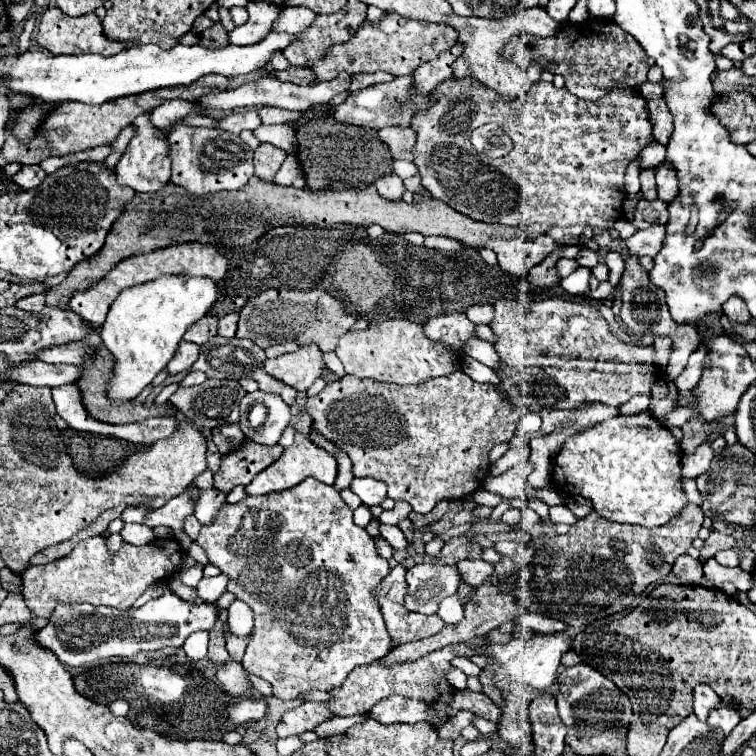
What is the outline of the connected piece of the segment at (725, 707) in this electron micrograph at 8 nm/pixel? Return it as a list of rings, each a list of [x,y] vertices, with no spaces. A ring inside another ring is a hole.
[[[724,699],[712,709],[712,715],[708,717],[708,725],[710,729],[722,729],[726,735],[730,735],[730,731],[736,727],[736,723],[740,723],[740,713],[736,703],[724,703]]]

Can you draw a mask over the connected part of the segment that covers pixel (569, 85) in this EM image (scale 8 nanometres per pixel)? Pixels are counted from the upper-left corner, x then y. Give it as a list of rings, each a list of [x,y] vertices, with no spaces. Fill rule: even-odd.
[[[588,19],[582,25],[562,25],[554,37],[546,39],[516,35],[506,45],[504,55],[524,69],[528,69],[532,61],[540,61],[542,67],[552,63],[550,69],[566,79],[566,89],[582,99],[598,99],[614,81],[620,81],[626,87],[636,87],[646,81],[646,73],[654,65],[654,59],[648,59],[640,43],[612,23],[612,19]]]

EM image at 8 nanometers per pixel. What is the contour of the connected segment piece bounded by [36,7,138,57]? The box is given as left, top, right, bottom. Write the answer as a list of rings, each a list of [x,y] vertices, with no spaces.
[[[48,7],[42,17],[40,17],[40,27],[38,27],[38,35],[36,35],[38,45],[42,45],[44,49],[48,49],[52,55],[78,55],[78,53],[100,53],[104,57],[116,55],[122,49],[128,47],[136,47],[138,43],[120,43],[114,39],[108,39],[104,35],[104,27],[102,27],[102,19],[96,13],[88,13],[82,17],[68,17],[60,7]]]

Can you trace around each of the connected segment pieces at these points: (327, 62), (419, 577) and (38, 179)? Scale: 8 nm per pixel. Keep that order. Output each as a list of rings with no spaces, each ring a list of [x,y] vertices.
[[[386,13],[382,19],[380,19],[380,23],[370,23],[368,19],[360,25],[360,29],[354,33],[354,37],[352,37],[352,41],[348,41],[348,43],[342,43],[342,45],[336,45],[336,47],[330,47],[330,51],[328,53],[324,53],[324,59],[316,59],[316,63],[312,63],[312,67],[310,67],[310,71],[314,73],[314,81],[310,83],[310,85],[314,85],[314,83],[318,83],[318,81],[328,81],[328,79],[334,79],[336,75],[340,75],[342,71],[346,71],[348,75],[356,75],[356,73],[376,73],[376,71],[388,71],[388,73],[392,73],[394,77],[400,77],[400,75],[408,75],[408,73],[412,73],[420,63],[424,63],[424,61],[432,61],[432,59],[436,59],[442,51],[446,51],[446,49],[450,49],[452,45],[456,45],[456,31],[452,29],[452,27],[448,27],[448,25],[438,25],[438,23],[428,23],[428,21],[414,21],[414,19],[404,19],[402,15],[396,15],[396,13]]]
[[[420,563],[408,569],[408,597],[406,607],[410,611],[432,615],[438,611],[442,599],[458,591],[460,573],[454,565]]]
[[[24,165],[12,179],[22,187],[22,189],[32,189],[38,187],[44,181],[46,173],[40,169],[40,165]]]

